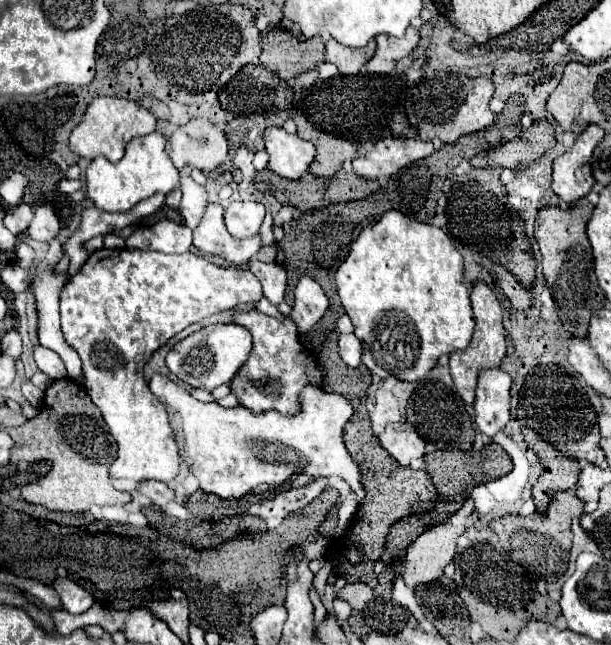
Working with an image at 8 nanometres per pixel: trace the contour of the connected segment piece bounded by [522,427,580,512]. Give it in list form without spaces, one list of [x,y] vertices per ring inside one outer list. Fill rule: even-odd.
[[[528,427],[522,428],[526,443],[540,456],[542,462],[542,474],[532,488],[532,498],[538,512],[544,512],[548,502],[552,500],[552,494],[572,490],[578,482],[580,464],[576,460],[566,458],[558,450],[554,450],[550,444]]]

